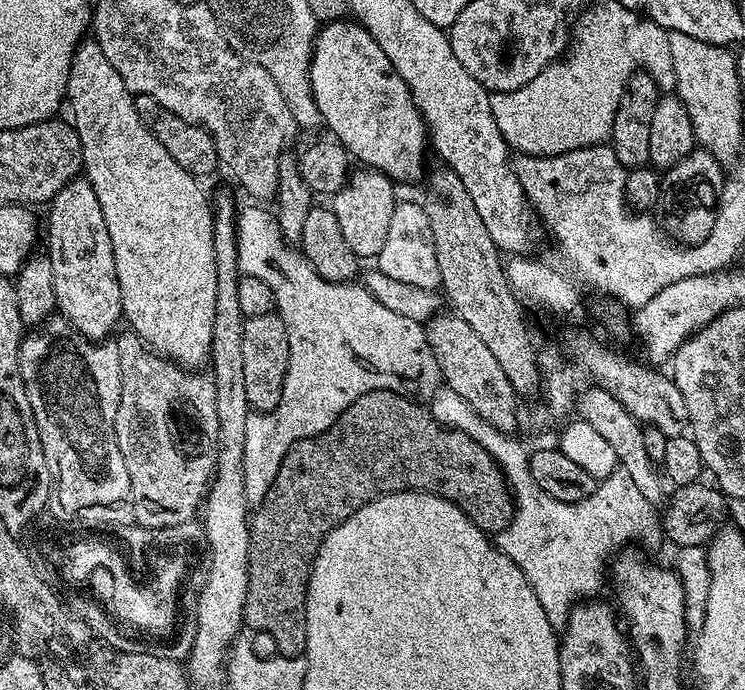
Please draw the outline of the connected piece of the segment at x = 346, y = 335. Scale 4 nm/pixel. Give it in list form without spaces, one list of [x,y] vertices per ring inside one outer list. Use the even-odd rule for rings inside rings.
[[[256,202],[249,205],[249,208],[241,207],[236,217],[238,266],[243,275],[262,278],[262,282],[274,290],[275,311],[284,317],[290,338],[290,366],[286,370],[286,382],[276,410],[249,414],[246,418],[244,490],[249,505],[259,506],[266,498],[288,449],[300,440],[322,434],[353,402],[362,398],[362,394],[370,394],[370,390],[390,390],[428,402],[442,386],[442,377],[434,354],[424,343],[424,329],[419,323],[383,308],[373,300],[363,283],[339,284],[319,276],[303,252],[284,237],[275,211],[267,212],[264,209],[267,207]]]

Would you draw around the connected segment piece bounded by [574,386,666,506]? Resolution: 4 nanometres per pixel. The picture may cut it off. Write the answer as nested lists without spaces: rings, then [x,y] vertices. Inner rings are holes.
[[[599,386],[591,387],[584,392],[582,390],[577,395],[577,401],[574,405],[577,417],[588,422],[613,447],[617,463],[630,474],[638,492],[651,504],[661,505],[666,498],[666,492],[664,496],[662,486],[664,480],[647,453],[642,437],[644,428],[612,394]]]

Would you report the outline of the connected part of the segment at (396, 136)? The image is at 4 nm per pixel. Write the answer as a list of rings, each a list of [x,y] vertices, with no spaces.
[[[345,18],[342,20],[334,20],[325,23],[323,27],[316,33],[316,44],[312,47],[312,65],[308,71],[308,77],[312,83],[314,90],[314,100],[320,111],[320,119],[323,127],[328,127],[333,137],[347,150],[349,157],[356,156],[361,161],[361,165],[367,166],[375,171],[383,172],[385,176],[393,181],[399,180],[416,180],[425,175],[426,167],[424,168],[424,144],[426,148],[426,125],[422,114],[418,110],[418,106],[414,102],[414,98],[410,94],[410,90],[406,86],[406,82],[402,82],[402,74],[398,74],[398,70],[394,70],[394,66],[390,62],[390,58],[386,58],[386,54],[382,54],[382,46],[378,46],[378,42],[374,42],[374,38],[366,29],[358,22],[353,22],[351,19]]]

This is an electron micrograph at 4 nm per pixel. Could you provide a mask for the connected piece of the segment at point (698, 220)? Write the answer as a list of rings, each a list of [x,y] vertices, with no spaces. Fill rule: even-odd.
[[[699,146],[663,173],[658,201],[658,224],[675,243],[681,246],[700,244],[708,237],[710,230],[714,230],[720,189],[725,176],[725,169],[714,158],[714,154]]]

